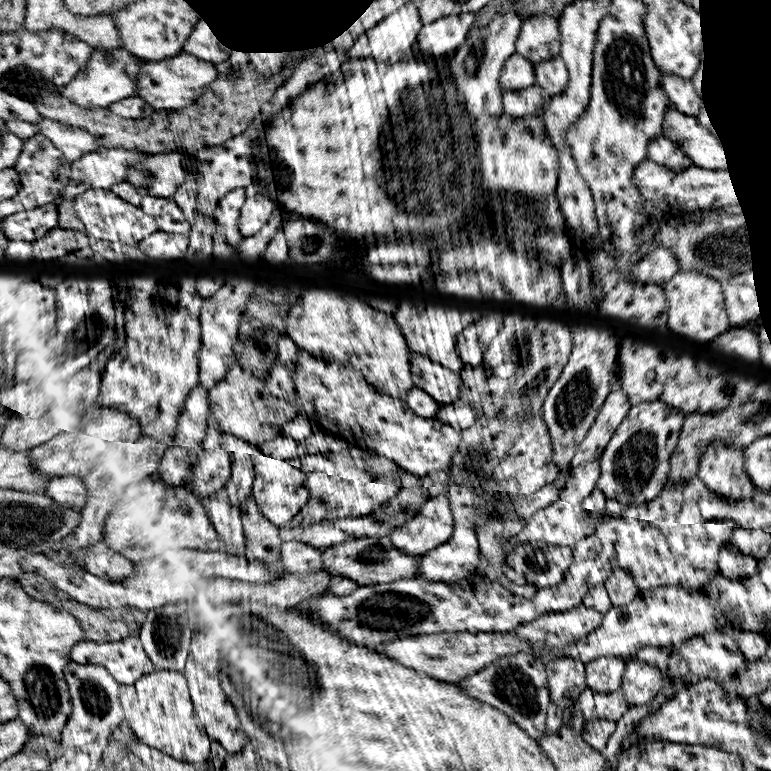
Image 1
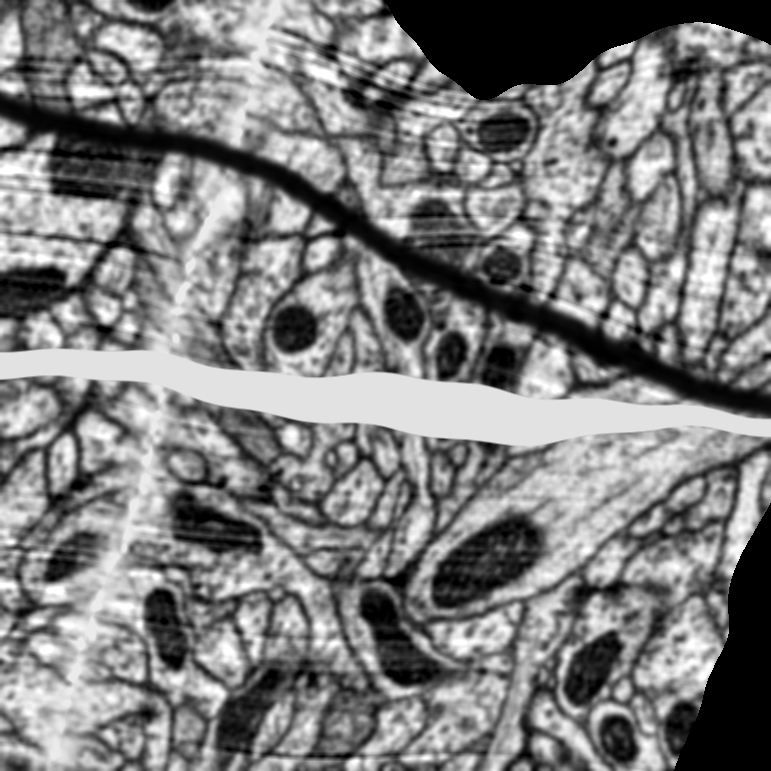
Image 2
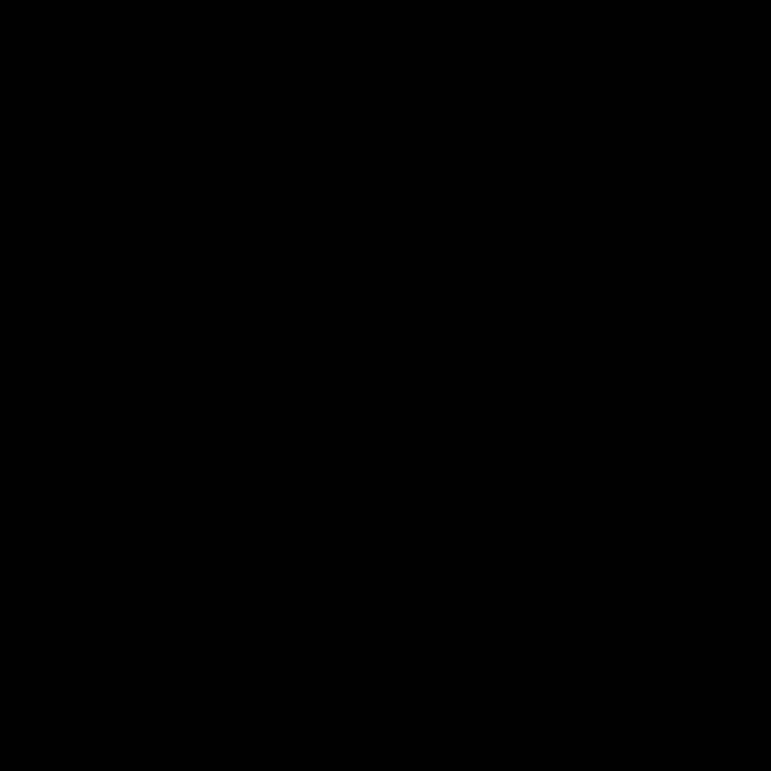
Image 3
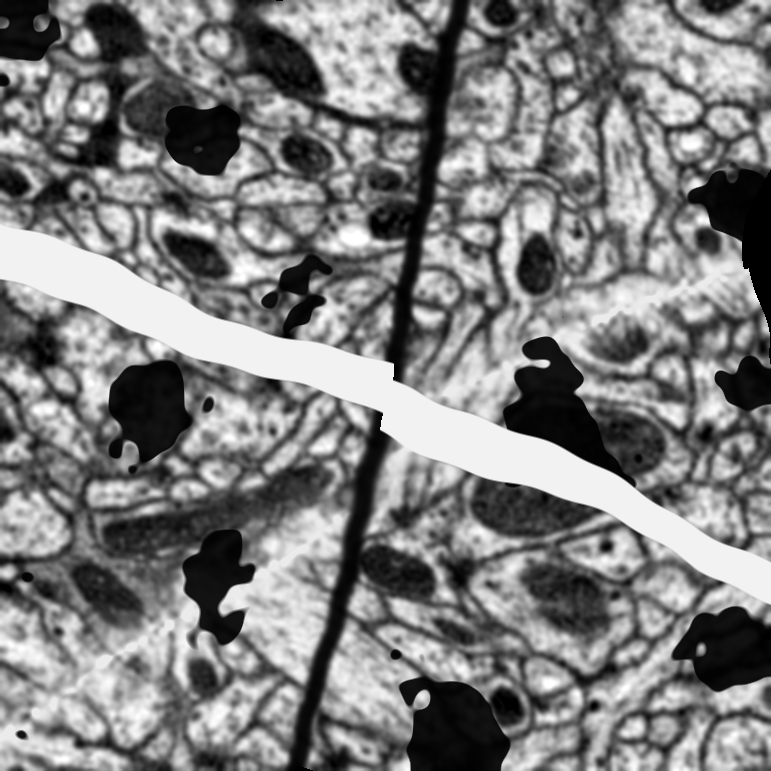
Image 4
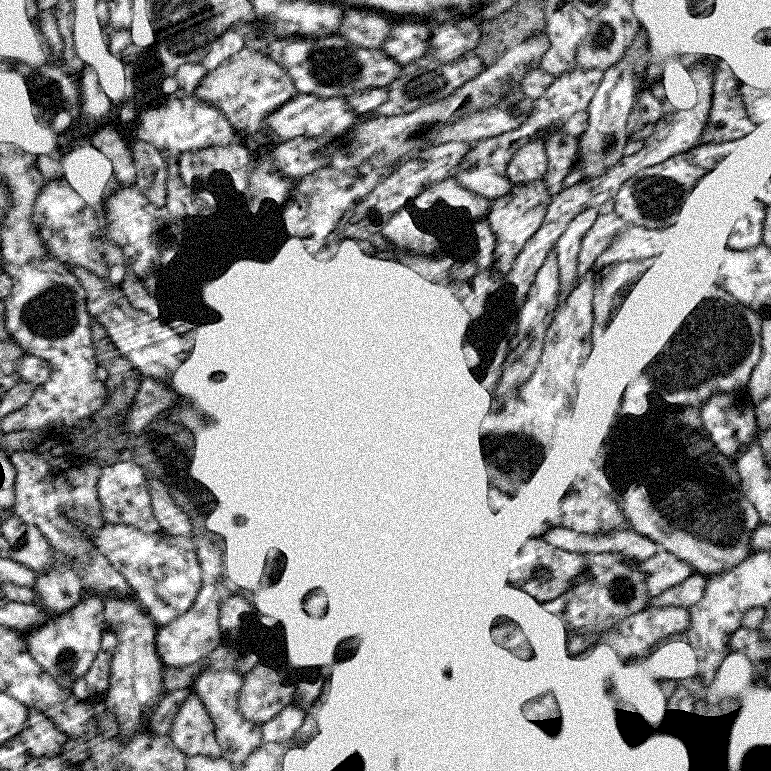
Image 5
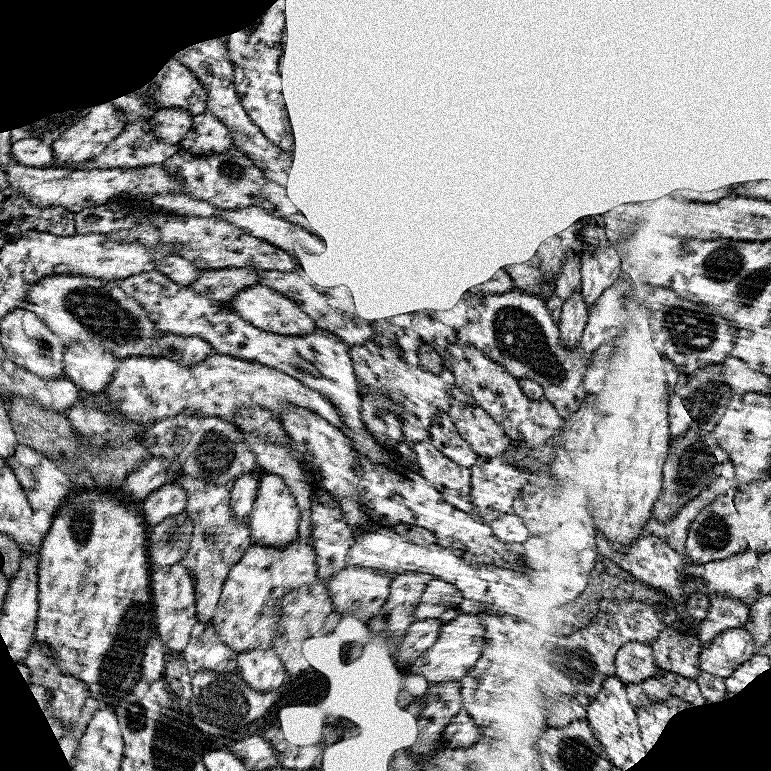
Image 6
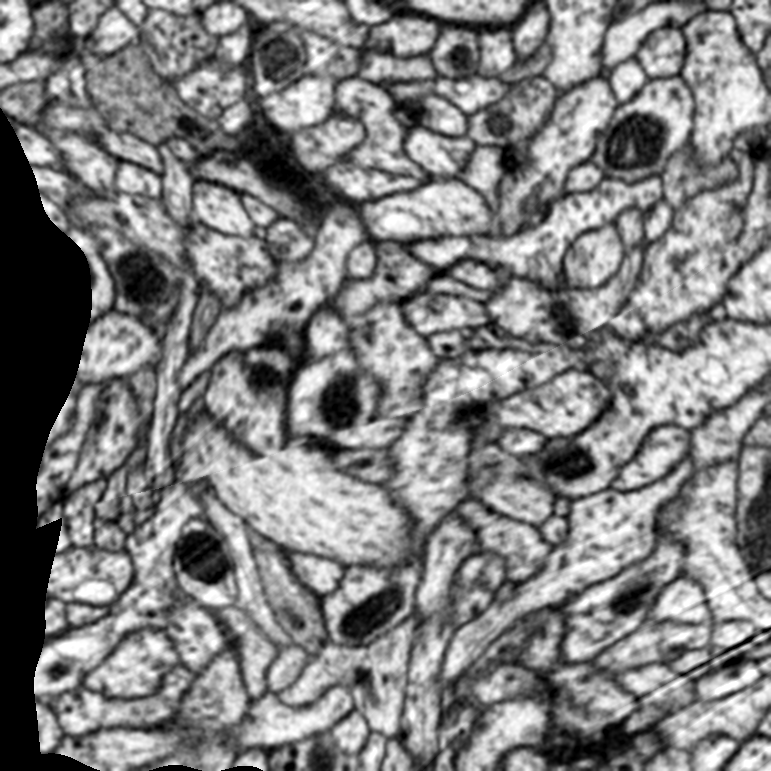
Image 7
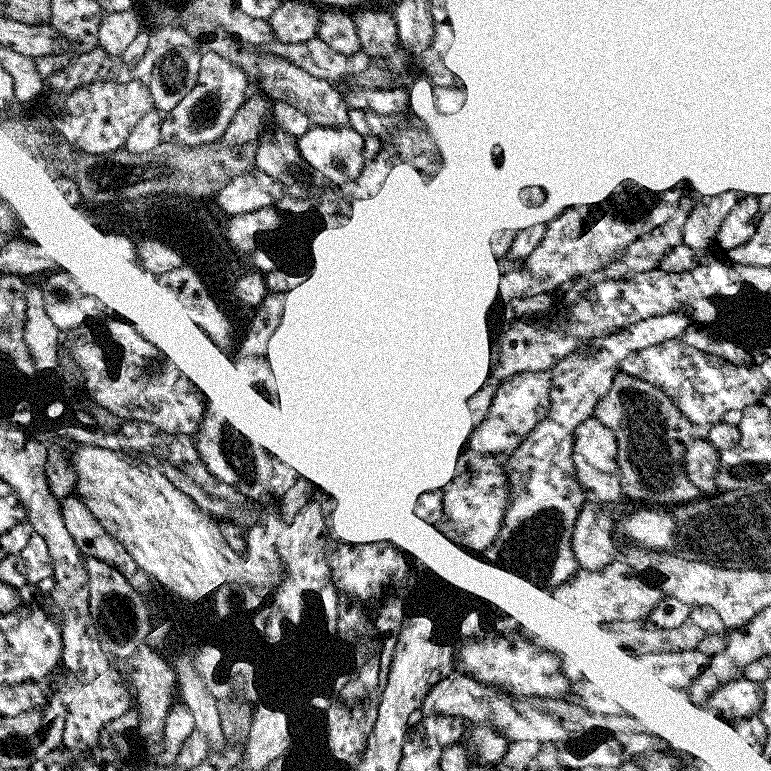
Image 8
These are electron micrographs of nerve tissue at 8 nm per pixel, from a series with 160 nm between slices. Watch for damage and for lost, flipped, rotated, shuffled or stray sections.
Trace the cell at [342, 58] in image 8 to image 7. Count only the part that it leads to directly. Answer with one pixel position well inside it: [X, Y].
[376, 67]

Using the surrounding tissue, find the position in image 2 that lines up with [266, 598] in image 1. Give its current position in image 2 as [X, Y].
[438, 538]

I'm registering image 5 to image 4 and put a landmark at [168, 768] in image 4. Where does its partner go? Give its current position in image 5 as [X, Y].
[209, 641]

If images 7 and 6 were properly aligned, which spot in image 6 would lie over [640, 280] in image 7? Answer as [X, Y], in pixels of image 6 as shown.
[233, 259]

